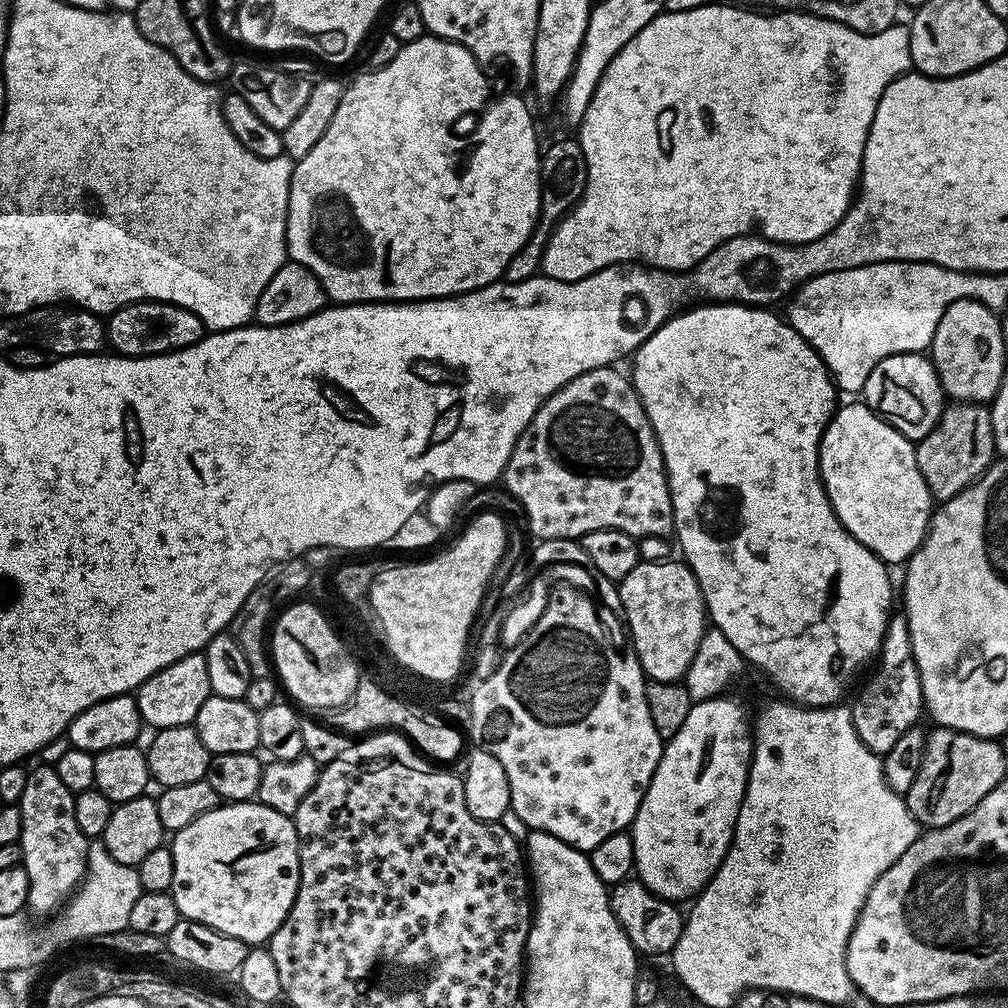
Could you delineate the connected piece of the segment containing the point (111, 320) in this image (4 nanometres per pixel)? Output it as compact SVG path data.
M139 300L133 304L123 304L117 312L107 317L108 348L122 356L157 356L163 352L177 352L186 346L194 346L206 334L204 324L193 312L177 304L167 304L161 300Z

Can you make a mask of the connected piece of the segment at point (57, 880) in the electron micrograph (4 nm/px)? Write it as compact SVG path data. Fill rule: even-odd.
M55 767L32 768L26 778L26 790L20 799L22 834L20 849L24 859L23 867L30 878L28 908L48 918L64 907L69 896L80 887L88 865L89 837L78 830L74 819L74 794L62 786Z

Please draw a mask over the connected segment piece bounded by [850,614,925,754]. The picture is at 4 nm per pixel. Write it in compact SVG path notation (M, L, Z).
M903 614L891 617L882 638L882 646L878 653L880 665L876 673L868 680L868 685L850 704L854 730L858 730L858 738L871 752L883 754L894 747L894 742L906 734L906 730L917 727L921 723L920 712L925 711L922 682L918 674L918 666L914 662L914 654L910 646L908 620Z

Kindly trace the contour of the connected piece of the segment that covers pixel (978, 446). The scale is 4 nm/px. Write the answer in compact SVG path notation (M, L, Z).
M949 403L930 434L915 441L915 446L918 470L922 470L922 478L926 478L933 501L943 502L954 498L970 487L992 465L997 455L992 413L982 404Z

